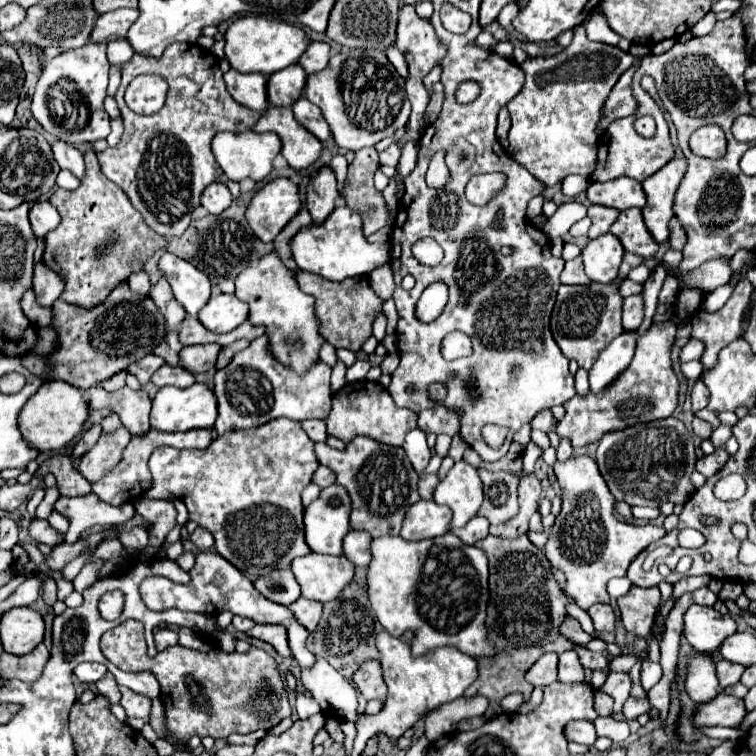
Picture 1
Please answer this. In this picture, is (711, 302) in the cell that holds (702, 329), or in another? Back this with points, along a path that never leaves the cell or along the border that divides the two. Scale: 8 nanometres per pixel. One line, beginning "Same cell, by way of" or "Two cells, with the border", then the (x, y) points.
Two cells, with the border (701, 310), (715, 312), (721, 309), (733, 294), (737, 283), (743, 277)

